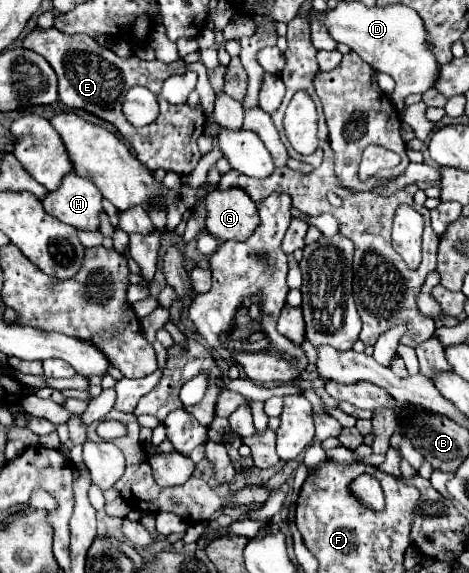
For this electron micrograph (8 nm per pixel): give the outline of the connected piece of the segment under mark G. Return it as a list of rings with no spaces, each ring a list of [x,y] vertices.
[[[215,189],[205,199],[205,229],[221,241],[243,241],[259,225],[259,213],[243,189]]]

